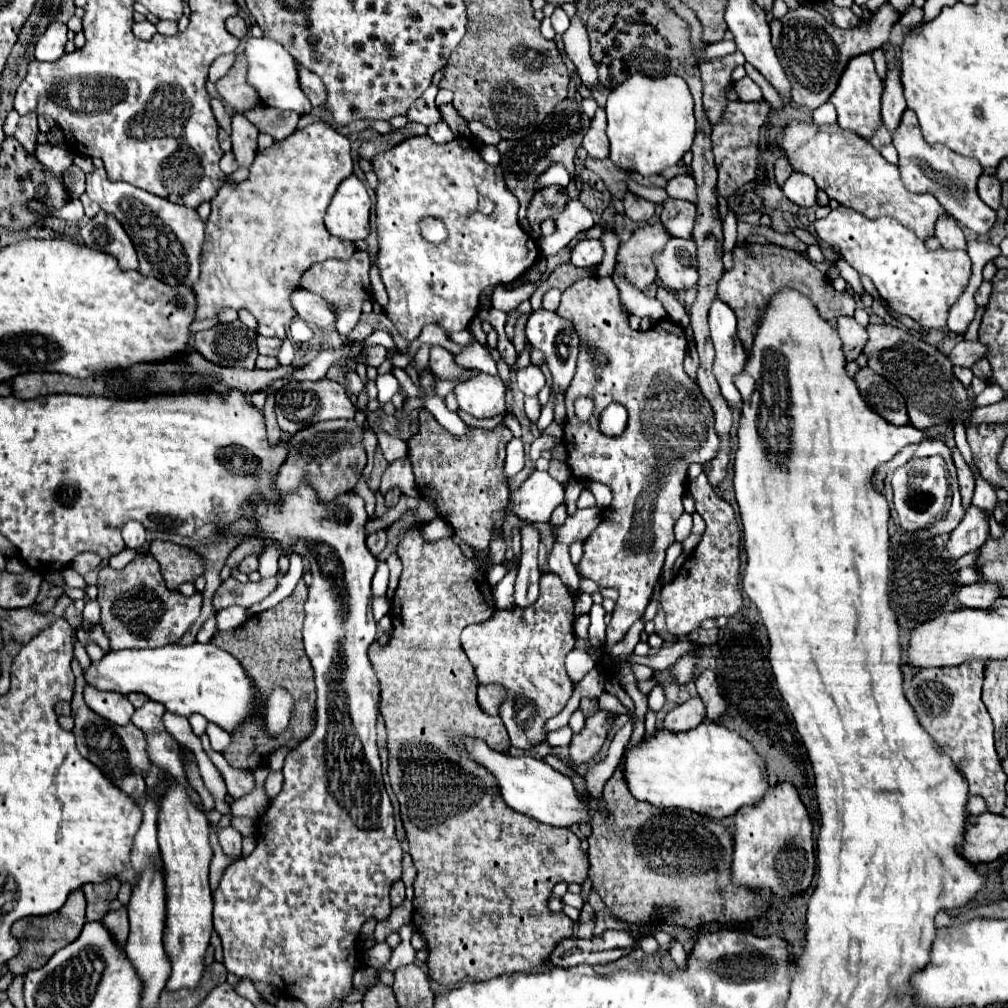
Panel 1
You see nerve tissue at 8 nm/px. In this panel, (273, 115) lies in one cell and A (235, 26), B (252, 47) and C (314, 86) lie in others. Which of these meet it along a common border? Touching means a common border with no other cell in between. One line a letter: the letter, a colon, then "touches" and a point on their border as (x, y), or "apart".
A: apart
B: touches (280, 109)
C: apart

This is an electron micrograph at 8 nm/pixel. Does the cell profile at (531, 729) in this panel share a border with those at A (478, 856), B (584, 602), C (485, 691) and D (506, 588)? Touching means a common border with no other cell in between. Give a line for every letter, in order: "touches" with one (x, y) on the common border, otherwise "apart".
A: touches (463, 648)
B: touches (574, 607)
C: touches (502, 690)
D: touches (506, 609)

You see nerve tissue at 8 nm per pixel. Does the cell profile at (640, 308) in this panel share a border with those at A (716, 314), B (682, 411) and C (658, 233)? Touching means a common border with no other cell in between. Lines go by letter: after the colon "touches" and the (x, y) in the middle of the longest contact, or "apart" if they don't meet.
A: apart
B: touches (619, 296)
C: touches (628, 281)

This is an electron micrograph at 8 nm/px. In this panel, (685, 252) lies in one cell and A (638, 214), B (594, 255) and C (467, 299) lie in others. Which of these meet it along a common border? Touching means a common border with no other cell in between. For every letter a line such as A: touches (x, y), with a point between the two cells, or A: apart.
A: apart
B: apart
C: apart

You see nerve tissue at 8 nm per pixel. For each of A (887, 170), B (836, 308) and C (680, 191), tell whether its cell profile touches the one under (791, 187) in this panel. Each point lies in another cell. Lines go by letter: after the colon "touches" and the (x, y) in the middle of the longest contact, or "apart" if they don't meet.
A: touches (810, 177)
B: apart
C: apart

